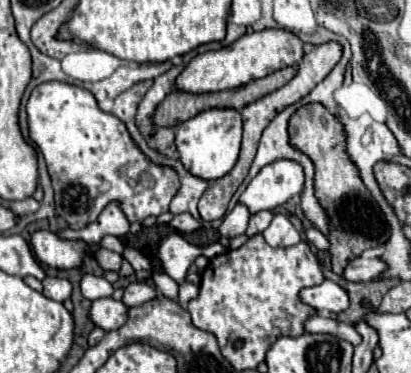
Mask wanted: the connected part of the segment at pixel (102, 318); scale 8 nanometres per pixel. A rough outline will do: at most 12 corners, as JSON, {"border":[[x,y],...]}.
{"border":[[97,298],[91,320],[103,330],[127,322],[129,308],[115,298]]}

